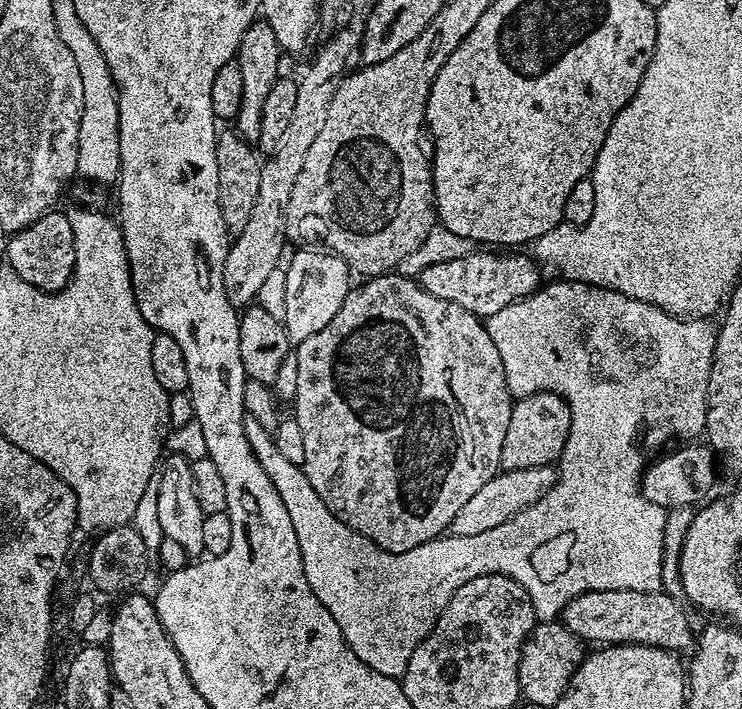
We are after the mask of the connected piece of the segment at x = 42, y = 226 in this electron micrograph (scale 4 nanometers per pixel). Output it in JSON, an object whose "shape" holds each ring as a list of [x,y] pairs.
{"shape":[[[63,211],[47,212],[38,222],[13,233],[8,240],[5,261],[24,282],[46,292],[60,292],[71,282],[76,265],[74,230],[70,230],[70,222]]]}

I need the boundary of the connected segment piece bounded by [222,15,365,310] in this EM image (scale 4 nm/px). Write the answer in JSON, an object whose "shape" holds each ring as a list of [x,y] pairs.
{"shape":[[[352,16],[320,49],[316,52],[316,57],[312,60],[312,65],[304,72],[304,77],[299,77],[296,89],[298,98],[294,101],[294,111],[290,117],[290,126],[286,126],[286,134],[278,142],[278,146],[261,163],[261,178],[258,185],[258,196],[254,198],[254,208],[250,213],[250,220],[243,227],[242,234],[238,234],[231,241],[226,262],[222,264],[222,288],[226,290],[226,298],[232,304],[233,309],[243,310],[256,300],[258,290],[262,290],[266,278],[274,274],[274,270],[281,267],[280,255],[286,247],[286,237],[284,234],[284,211],[290,202],[290,194],[294,191],[294,182],[298,182],[298,174],[302,174],[302,162],[306,162],[306,154],[310,151],[310,146],[314,143],[314,138],[318,138],[318,130],[322,130],[324,119],[328,116],[328,107],[338,90],[341,80],[353,67],[354,57],[357,55],[361,40],[364,39],[365,17]]]}

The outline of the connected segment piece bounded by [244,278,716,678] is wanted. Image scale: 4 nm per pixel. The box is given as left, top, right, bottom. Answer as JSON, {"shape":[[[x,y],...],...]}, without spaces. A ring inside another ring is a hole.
{"shape":[[[560,278],[557,284],[545,283],[543,287],[532,293],[525,300],[514,302],[506,306],[506,310],[498,310],[498,314],[487,317],[486,327],[494,346],[498,346],[498,358],[502,358],[502,366],[506,374],[506,386],[508,393],[513,398],[538,395],[539,392],[553,392],[566,402],[570,410],[570,434],[566,438],[566,446],[562,450],[558,461],[558,479],[551,490],[543,498],[531,505],[526,510],[519,512],[514,518],[502,522],[502,526],[494,526],[494,530],[486,530],[486,534],[474,534],[473,536],[454,536],[445,534],[437,539],[426,542],[422,546],[414,546],[414,550],[405,552],[385,552],[372,540],[367,540],[362,534],[350,530],[342,521],[334,515],[328,507],[318,498],[314,486],[306,478],[304,469],[287,461],[275,445],[273,433],[259,425],[257,419],[245,415],[246,438],[258,458],[262,462],[262,470],[266,470],[266,478],[274,482],[274,490],[278,490],[278,498],[282,498],[282,506],[286,506],[286,514],[290,514],[290,522],[294,522],[294,534],[298,534],[298,546],[302,550],[302,562],[304,573],[310,582],[312,592],[330,610],[334,622],[342,630],[346,638],[348,648],[354,650],[354,654],[366,666],[370,666],[378,674],[386,674],[397,678],[403,677],[408,660],[414,654],[414,650],[428,636],[428,631],[433,628],[440,619],[446,602],[450,602],[454,590],[458,586],[466,586],[470,578],[478,578],[482,575],[504,575],[518,578],[530,596],[536,611],[536,619],[540,622],[552,622],[557,619],[572,599],[578,598],[584,592],[596,591],[642,591],[658,592],[664,588],[662,578],[662,566],[664,565],[664,535],[666,534],[666,522],[669,513],[662,507],[644,500],[641,492],[641,480],[645,469],[650,461],[657,455],[659,448],[667,446],[671,440],[688,442],[691,436],[700,436],[704,430],[706,414],[708,413],[708,383],[710,382],[710,366],[712,355],[716,345],[716,328],[704,322],[696,320],[682,320],[679,315],[672,316],[663,307],[647,304],[634,296],[618,294],[612,288],[599,288],[597,284],[582,284],[571,278]]]}

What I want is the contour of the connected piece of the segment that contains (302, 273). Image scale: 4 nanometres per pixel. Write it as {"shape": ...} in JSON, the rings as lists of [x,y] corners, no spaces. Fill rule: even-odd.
{"shape":[[[299,249],[289,264],[287,261],[285,267],[287,274],[286,306],[282,319],[289,339],[296,344],[328,325],[330,319],[334,318],[334,314],[341,309],[342,302],[352,289],[351,271],[341,258],[324,252],[318,254],[312,251],[316,250]]]}

